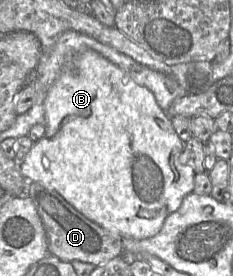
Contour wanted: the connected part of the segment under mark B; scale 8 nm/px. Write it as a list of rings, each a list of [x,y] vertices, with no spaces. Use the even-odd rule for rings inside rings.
[[[89,49],[77,53],[72,58],[68,67],[49,87],[44,101],[44,110],[46,132],[41,139],[34,142],[32,148],[19,163],[22,175],[29,181],[39,183],[56,191],[87,219],[109,230],[111,233],[116,233],[123,239],[131,238],[134,240],[143,240],[151,238],[161,230],[167,216],[175,212],[181,206],[184,197],[193,192],[195,172],[191,165],[183,165],[179,161],[179,156],[184,152],[184,142],[175,132],[171,117],[160,108],[150,90],[138,85],[124,70],[110,62],[98,52]],[[140,210],[152,212],[153,217],[140,217],[138,215]]]

